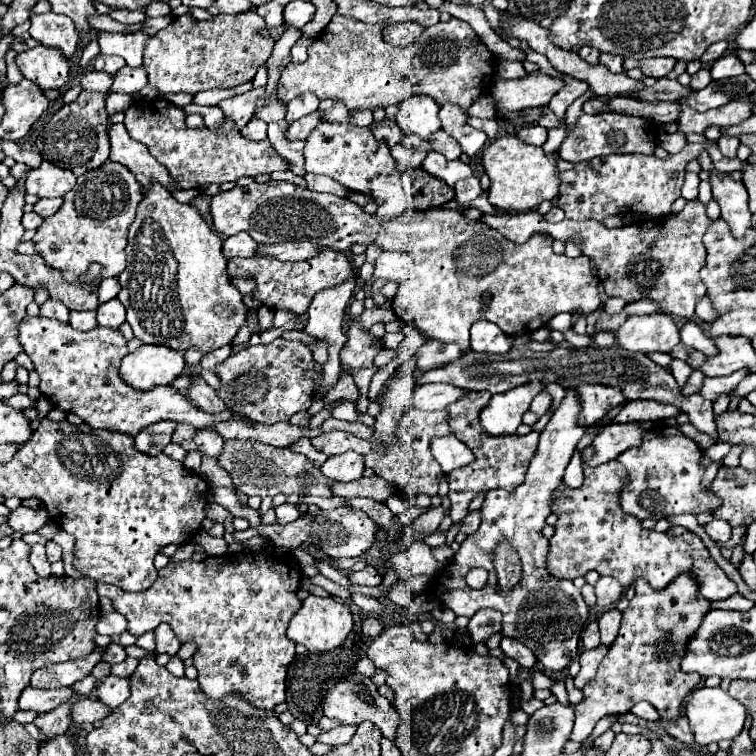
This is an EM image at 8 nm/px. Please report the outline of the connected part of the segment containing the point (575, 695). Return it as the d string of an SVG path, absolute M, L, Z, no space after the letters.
M568 676L565 680L566 691L568 693L568 699L571 704L577 705L584 699L582 690L576 689L573 684L573 678Z

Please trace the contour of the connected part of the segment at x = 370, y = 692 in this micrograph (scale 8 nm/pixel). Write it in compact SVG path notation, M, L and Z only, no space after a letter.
M354 677L354 681L340 681L336 683L324 697L324 715L338 719L348 725L360 725L362 721L374 723L384 737L394 739L396 737L396 727L398 727L398 713L390 707L388 699L382 697L376 689L376 685L366 679L366 677Z

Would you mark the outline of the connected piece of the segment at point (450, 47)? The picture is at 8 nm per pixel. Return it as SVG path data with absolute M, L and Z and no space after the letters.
M334 15L334 19L328 23L324 33L308 47L308 59L304 63L290 63L280 77L278 83L278 99L288 103L296 95L304 91L312 91L318 99L338 99L344 101L344 105L350 111L358 109L374 109L374 107L388 107L392 103L402 103L414 93L430 95L438 105L444 103L456 103L464 111L474 103L476 97L486 93L492 75L494 75L494 55L484 47L480 37L472 31L472 27L460 19L450 19L448 23L436 23L428 27L426 35L418 43L412 43L408 47L392 47L382 41L382 23L366 25L354 19L346 19L342 15Z

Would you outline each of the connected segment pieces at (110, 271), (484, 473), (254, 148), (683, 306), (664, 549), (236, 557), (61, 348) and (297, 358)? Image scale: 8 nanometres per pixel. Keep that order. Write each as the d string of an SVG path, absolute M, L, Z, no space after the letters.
M108 161L96 171L88 171L78 177L76 187L64 195L64 203L56 215L46 217L32 237L36 253L50 267L62 271L68 283L84 285L86 271L92 263L102 265L102 273L88 285L90 291L98 291L100 283L108 277L118 277L126 267L126 233L134 221L136 207L142 201L140 183L120 163Z
M468 391L468 395L464 395L464 399L458 399L456 403L450 403L446 407L452 433L460 441L464 441L474 453L474 461L468 463L468 467L460 467L446 475L451 502L450 518L454 523L460 523L466 517L471 501L480 492L488 492L493 489L512 491L520 483L524 483L528 463L530 463L532 455L536 455L536 443L540 437L536 431L532 431L528 435L516 435L516 433L514 435L484 435L484 427L480 427L480 411L488 405L490 397L492 395L488 391Z
M154 99L154 101L138 101L132 103L124 111L124 125L132 139L144 143L152 157L156 157L170 173L174 181L174 189L196 189L208 183L228 183L236 181L244 175L256 177L260 173L288 171L288 163L276 155L272 143L264 141L248 141L240 135L238 127L232 119L224 117L218 129L210 127L186 127L184 111L170 101Z
M696 199L690 201L684 211L678 215L666 215L666 217L656 217L648 219L640 225L628 225L620 229L606 229L600 221L572 221L564 219L560 223L548 223L538 211L526 211L526 213L514 213L514 215L482 215L478 221L486 223L488 227L500 231L500 235L506 235L506 239L514 243L524 243L532 233L548 233L554 239L570 239L576 235L582 241L584 255L588 255L600 273L600 281L606 289L608 297L622 297L626 301L636 301L636 299L654 299L666 313L670 313L676 319L690 319L694 317L694 305L706 295L706 287L700 281L700 269L706 263L706 249L702 243L702 235L706 233L708 225L712 223L706 215L706 207Z
M610 461L600 467L588 467L588 471L584 471L584 483L578 489L566 483L560 485L556 503L552 505L552 513L558 515L558 521L556 533L548 543L546 567L550 575L556 575L556 579L576 579L588 571L598 571L600 575L616 577L624 589L638 577L646 579L656 589L664 589L682 571L692 571L698 579L700 595L710 601L728 599L738 591L736 583L712 561L698 535L684 531L672 537L668 533L644 529L640 519L620 511L620 487L624 487L624 483L628 483L624 467Z
M278 547L278 561L270 559L266 549L262 549L254 551L254 557L250 553L232 553L208 557L200 563L168 563L164 569L160 569L156 583L144 593L126 593L106 583L98 583L96 591L98 595L108 597L114 611L128 619L126 631L134 637L154 631L160 623L168 623L172 625L172 631L180 643L196 643L198 651L194 655L194 667L198 669L198 683L210 699L220 699L226 693L240 693L260 709L274 709L286 699L286 669L294 659L294 643L286 639L286 627L292 619L292 613L296 613L302 605L302 601L296 597L300 581L300 565L296 559L292 559L292 553L286 547Z
M26 315L18 327L18 341L40 375L38 389L48 403L64 413L76 413L94 429L108 429L134 437L144 427L162 419L190 423L198 429L232 419L232 411L228 409L216 415L200 411L172 387L154 387L142 393L126 385L118 375L118 367L122 357L128 353L128 347L118 329L96 327L82 333L56 319Z
M274 339L268 345L254 345L230 355L216 365L216 375L222 383L218 395L228 409L256 423L274 425L278 421L290 421L294 413L306 411L312 405L312 383L304 379L304 371L322 371L312 359L310 349L298 341Z

